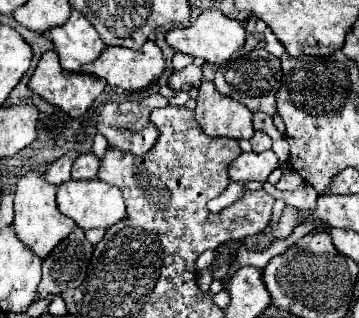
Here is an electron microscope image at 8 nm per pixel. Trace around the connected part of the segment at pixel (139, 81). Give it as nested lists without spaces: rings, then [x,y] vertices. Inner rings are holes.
[[[148,41],[148,43],[144,43],[144,47],[140,51],[132,51],[128,47],[106,47],[96,61],[86,63],[82,67],[82,73],[90,73],[90,75],[96,75],[96,77],[102,77],[102,79],[108,81],[112,91],[126,93],[126,91],[146,89],[148,85],[158,81],[158,77],[162,75],[164,69],[166,69],[166,63],[164,63],[160,47],[154,41]]]

